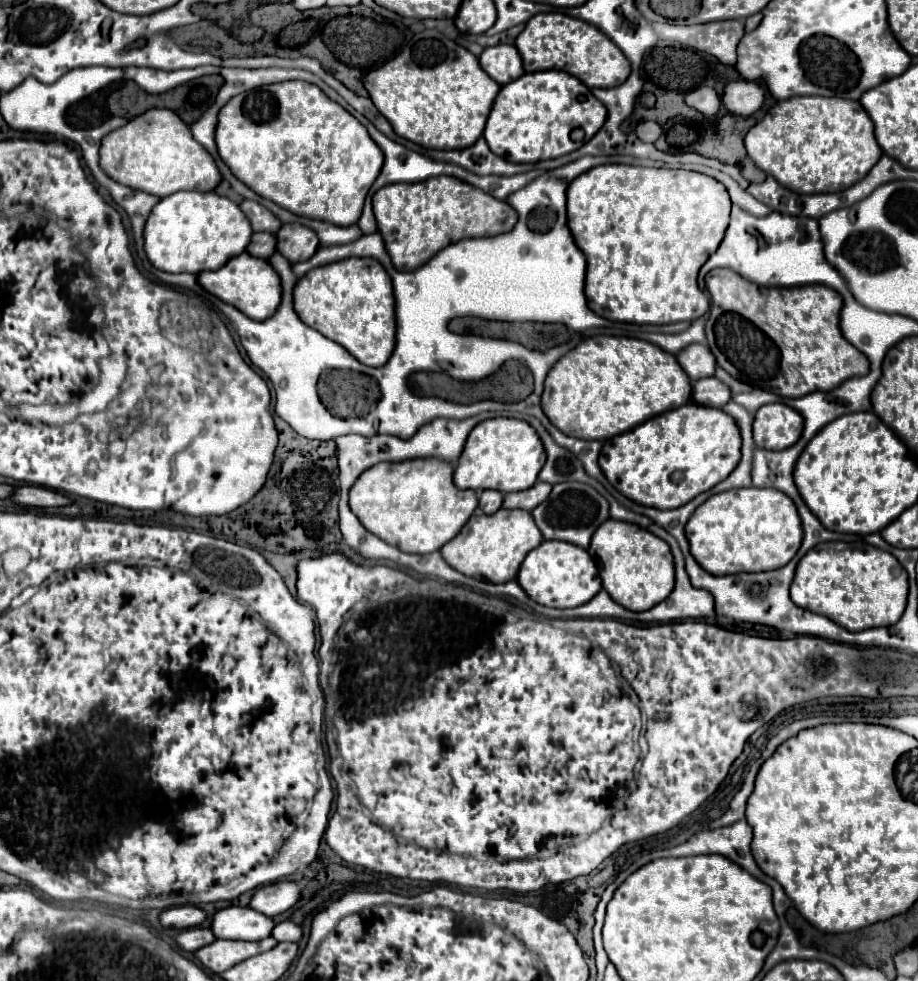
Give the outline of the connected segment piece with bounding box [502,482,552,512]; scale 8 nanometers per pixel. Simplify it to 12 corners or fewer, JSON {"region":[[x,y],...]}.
{"region":[[536,482],[522,492],[504,496],[502,508],[534,510],[552,486]]}

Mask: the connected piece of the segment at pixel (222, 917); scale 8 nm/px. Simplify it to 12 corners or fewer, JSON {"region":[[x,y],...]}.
{"region":[[242,906],[218,910],[220,940],[262,940],[274,920]]}

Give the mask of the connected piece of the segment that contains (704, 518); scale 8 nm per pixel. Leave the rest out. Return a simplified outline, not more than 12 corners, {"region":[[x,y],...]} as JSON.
{"region":[[776,488],[710,496],[686,538],[710,574],[766,572],[800,548]]}

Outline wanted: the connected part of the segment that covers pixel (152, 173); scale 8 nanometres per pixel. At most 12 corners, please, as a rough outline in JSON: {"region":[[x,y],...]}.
{"region":[[168,108],[100,142],[100,168],[158,198],[210,192],[210,154]]}

